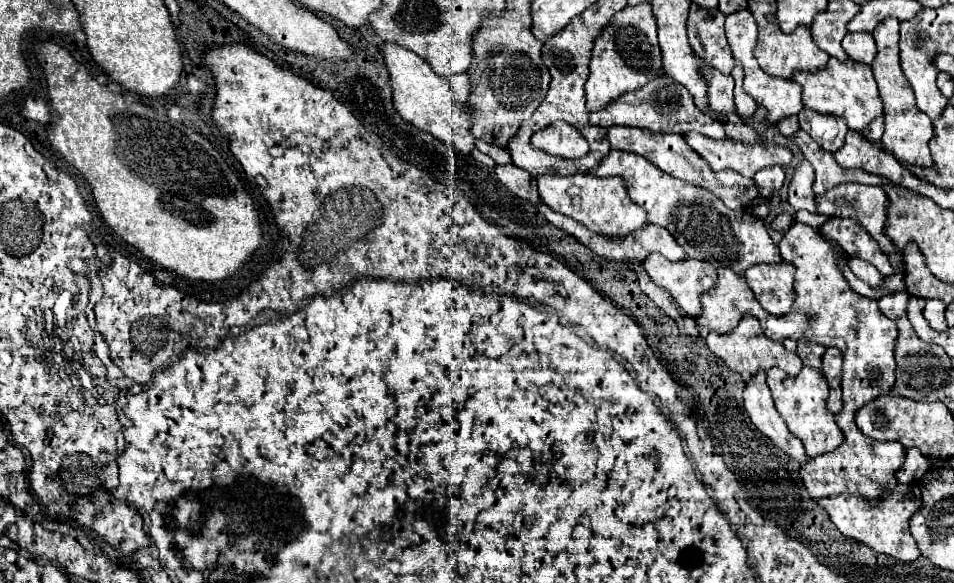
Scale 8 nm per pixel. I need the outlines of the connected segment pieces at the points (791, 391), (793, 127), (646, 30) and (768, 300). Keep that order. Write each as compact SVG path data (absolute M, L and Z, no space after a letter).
M772 367L768 371L768 387L772 391L778 413L782 415L782 419L784 419L786 427L790 429L790 433L804 443L804 449L806 449L808 457L824 455L824 453L834 451L834 449L840 447L840 443L844 441L844 433L836 427L834 415L828 415L828 407L826 407L828 383L824 381L824 375L820 371L804 367L800 371L800 375L790 377L784 371Z
M792 115L792 117L784 117L782 121L778 121L778 129L780 129L780 133L782 133L784 137L794 135L794 133L800 129L796 115Z
M648 3L636 7L624 7L610 23L600 31L592 49L590 77L586 81L586 109L590 113L606 109L616 97L644 87L652 77L658 77L662 69L662 57L656 37L656 19Z
M786 261L776 265L756 265L744 273L748 287L770 315L784 315L794 305L794 273Z

